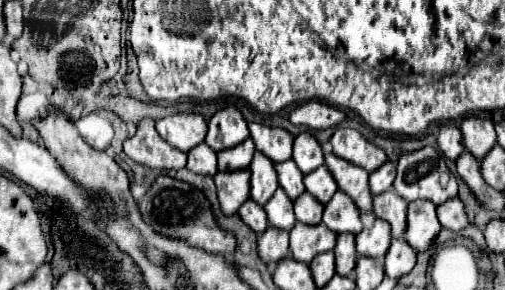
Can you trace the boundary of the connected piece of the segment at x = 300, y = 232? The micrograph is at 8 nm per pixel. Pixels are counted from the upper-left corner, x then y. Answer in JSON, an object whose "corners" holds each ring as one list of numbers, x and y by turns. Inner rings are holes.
{"corners":[[296,222,296,226,290,230,292,258,304,264,310,264,310,260,322,252,334,250,334,242,336,242,336,234,328,230,324,224,306,226]]}

